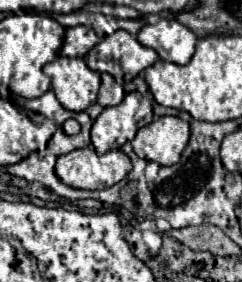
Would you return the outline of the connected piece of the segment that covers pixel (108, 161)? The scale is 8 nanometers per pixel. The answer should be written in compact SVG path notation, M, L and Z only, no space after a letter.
M90 146L72 150L60 156L56 162L58 178L64 184L80 190L110 188L118 184L130 172L130 168L130 158L122 150L112 150L98 156Z

